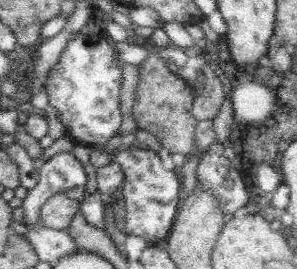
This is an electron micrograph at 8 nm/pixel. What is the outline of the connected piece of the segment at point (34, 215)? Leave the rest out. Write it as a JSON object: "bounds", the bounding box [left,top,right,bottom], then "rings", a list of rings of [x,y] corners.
{"bounds":[20,152,87,227],"rings":[[[59,152],[47,159],[38,170],[37,185],[31,188],[20,206],[24,210],[24,224],[33,227],[40,218],[45,201],[61,191],[72,190],[87,183],[83,165],[72,152]]]}

